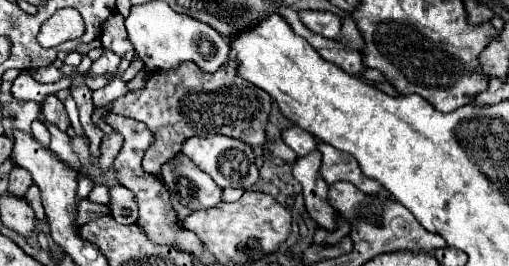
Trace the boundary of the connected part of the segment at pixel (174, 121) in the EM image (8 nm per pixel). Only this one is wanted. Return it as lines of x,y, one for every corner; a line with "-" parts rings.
236,61
224,63
218,71
206,73
194,63
182,63
176,69
154,71
144,89
128,91
124,97
110,103
110,111
116,115
142,121
154,133
154,143
142,159
146,173
158,175
160,165
172,159
180,145
194,135
226,135
242,139
250,147
266,143
266,125
272,111
272,99
266,91
244,81
236,75

